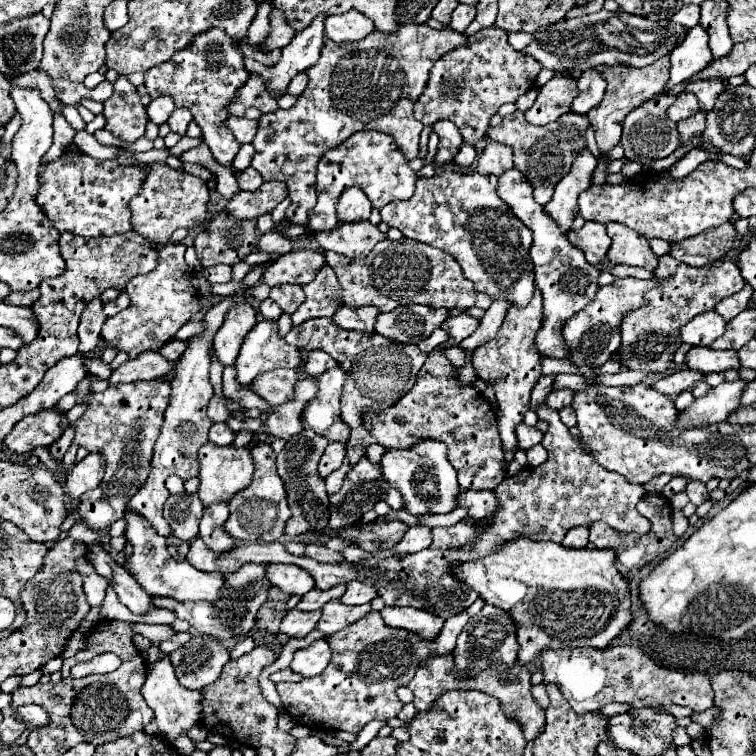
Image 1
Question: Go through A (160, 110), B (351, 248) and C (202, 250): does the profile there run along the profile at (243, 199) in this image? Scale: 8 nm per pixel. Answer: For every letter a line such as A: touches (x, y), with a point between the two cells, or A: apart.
A: apart
B: apart
C: touches (238, 218)

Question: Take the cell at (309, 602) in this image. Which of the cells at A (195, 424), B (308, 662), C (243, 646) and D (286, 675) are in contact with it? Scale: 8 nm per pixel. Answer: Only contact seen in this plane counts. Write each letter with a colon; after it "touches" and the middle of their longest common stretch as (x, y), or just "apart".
A: apart
B: apart
C: apart
D: apart

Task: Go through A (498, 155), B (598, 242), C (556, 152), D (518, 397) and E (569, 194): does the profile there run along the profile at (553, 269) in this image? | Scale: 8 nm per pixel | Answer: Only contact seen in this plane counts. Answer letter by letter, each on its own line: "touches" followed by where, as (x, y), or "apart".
A: touches (505, 171)
B: touches (580, 250)
C: touches (523, 176)
D: touches (542, 321)
E: touches (554, 221)

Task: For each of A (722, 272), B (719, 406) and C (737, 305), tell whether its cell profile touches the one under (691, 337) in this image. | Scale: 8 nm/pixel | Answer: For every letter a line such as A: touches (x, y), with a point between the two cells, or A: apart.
A: touches (689, 321)
B: apart
C: touches (720, 316)

